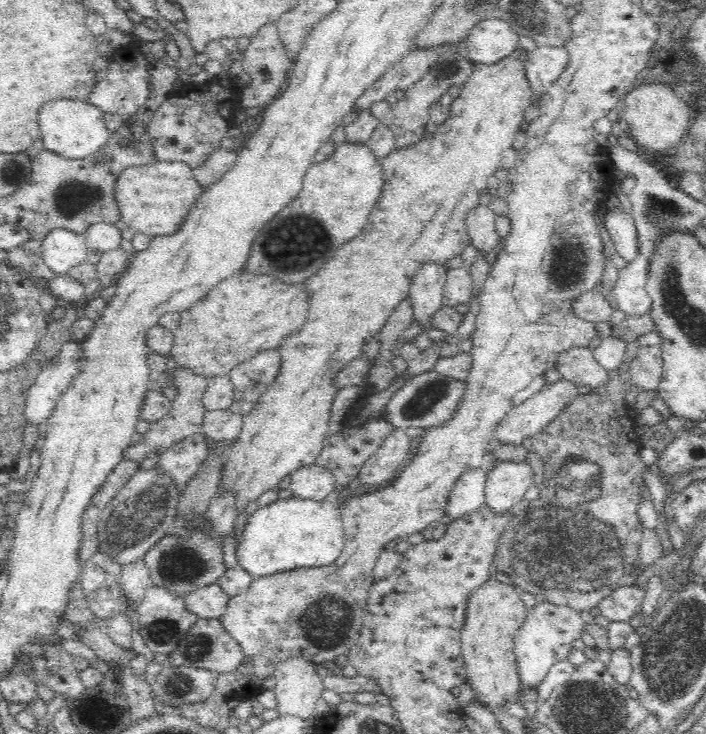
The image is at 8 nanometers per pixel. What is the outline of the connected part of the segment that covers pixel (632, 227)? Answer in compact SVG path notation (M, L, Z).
M623 208L617 211L607 211L604 226L612 236L612 240L616 242L616 252L628 264L636 260L638 254L637 228L631 213Z

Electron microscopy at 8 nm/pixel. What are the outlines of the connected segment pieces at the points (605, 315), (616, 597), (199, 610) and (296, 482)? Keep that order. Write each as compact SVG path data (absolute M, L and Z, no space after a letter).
M600 287L582 293L574 304L574 313L592 322L608 322L616 307L602 295Z
M622 585L617 588L610 596L602 599L597 606L609 622L620 621L629 622L630 618L636 615L640 609L642 601L646 596L644 586Z
M216 583L197 588L184 597L186 608L203 619L219 619L227 611L230 598Z
M316 464L299 468L289 477L288 487L291 488L293 497L302 500L322 501L335 489L334 475Z

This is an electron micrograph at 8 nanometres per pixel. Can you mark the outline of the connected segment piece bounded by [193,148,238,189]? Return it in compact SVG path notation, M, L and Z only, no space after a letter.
M220 148L213 153L204 164L193 169L194 179L204 189L222 179L222 176L225 176L226 172L229 172L235 166L238 151Z

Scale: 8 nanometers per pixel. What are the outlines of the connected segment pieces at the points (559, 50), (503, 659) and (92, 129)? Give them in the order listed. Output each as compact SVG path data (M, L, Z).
M537 46L526 60L526 75L534 94L547 92L562 75L569 62L566 46Z
M489 579L469 598L466 622L462 630L461 656L464 659L466 678L472 684L471 688L476 700L482 702L484 706L498 706L506 710L508 702L520 703L516 701L520 698L520 692L527 689L525 684L521 683L517 658L514 654L518 632L526 620L527 609L522 601L521 591L513 585L506 585L498 580Z
M54 100L40 110L40 132L44 149L67 160L86 160L108 142L112 133L104 121L104 111L87 100Z

